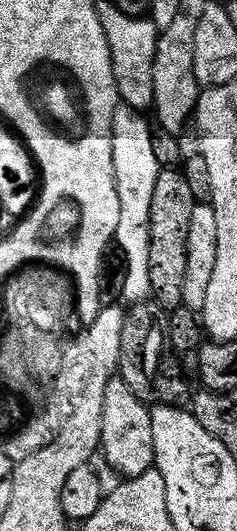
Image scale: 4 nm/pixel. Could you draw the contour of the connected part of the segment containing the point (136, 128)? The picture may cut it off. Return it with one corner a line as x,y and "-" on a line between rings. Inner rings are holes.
118,107
112,120
112,154
114,175
118,191
118,227
114,238
124,252
124,297
125,302
149,300
152,292
148,274
148,220
150,219
150,195
154,195
154,179
158,179
161,165
154,159
150,147
149,122
144,122
137,110

